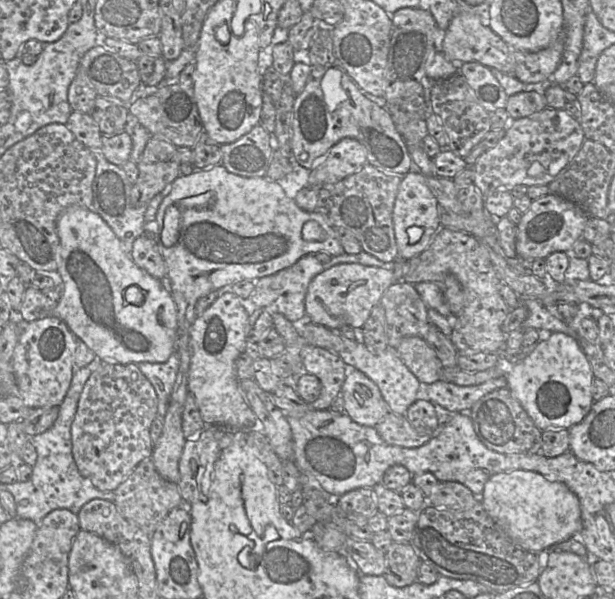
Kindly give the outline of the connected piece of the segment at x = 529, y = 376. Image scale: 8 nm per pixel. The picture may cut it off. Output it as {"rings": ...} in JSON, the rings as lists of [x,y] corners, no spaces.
{"rings":[[[547,331],[547,333],[541,334],[534,350],[521,362],[513,366],[506,366],[499,358],[499,363],[496,366],[485,371],[468,372],[459,367],[444,367],[442,371],[442,379],[463,386],[478,385],[501,376],[506,378],[507,388],[541,431],[546,429],[569,429],[587,416],[594,403],[592,383],[595,377],[591,365],[576,339],[563,332]]]}

